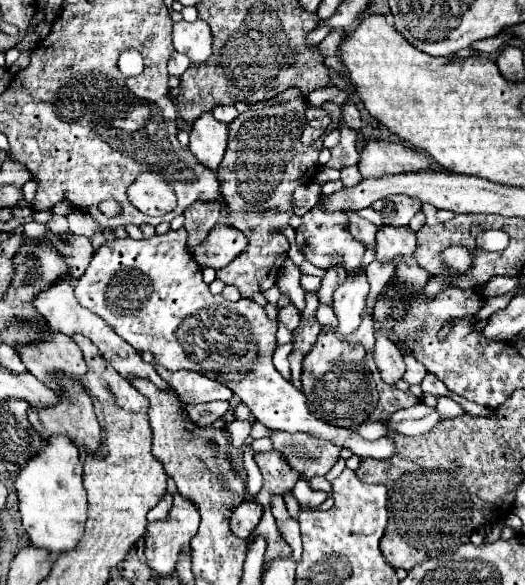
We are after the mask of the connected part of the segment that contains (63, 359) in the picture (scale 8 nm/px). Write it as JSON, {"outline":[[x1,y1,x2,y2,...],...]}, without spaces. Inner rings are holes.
{"outline":[[50,332,48,340,40,340,28,346,18,346,16,352,20,360,24,362,26,370,34,374,46,386,56,390,58,394,62,392,60,392,60,380,54,374,56,370,66,372,68,376,72,376,78,382,82,374,86,372,86,362,82,358,80,348,66,334]]}

